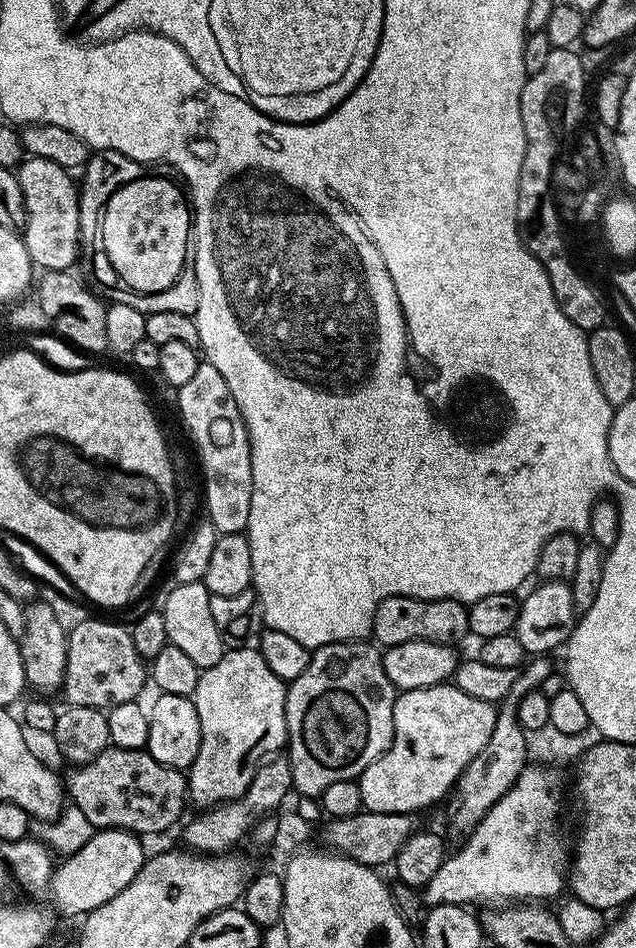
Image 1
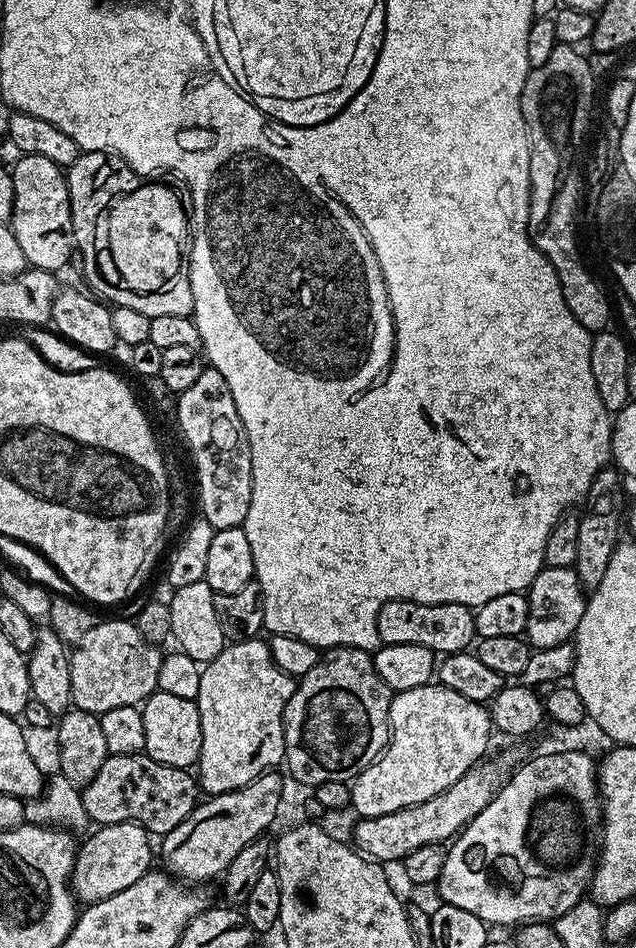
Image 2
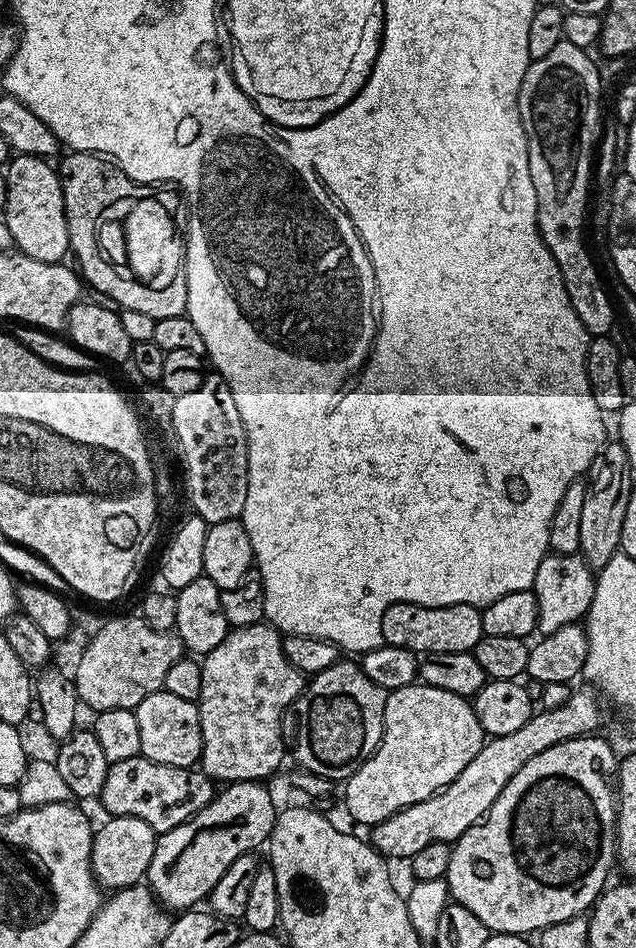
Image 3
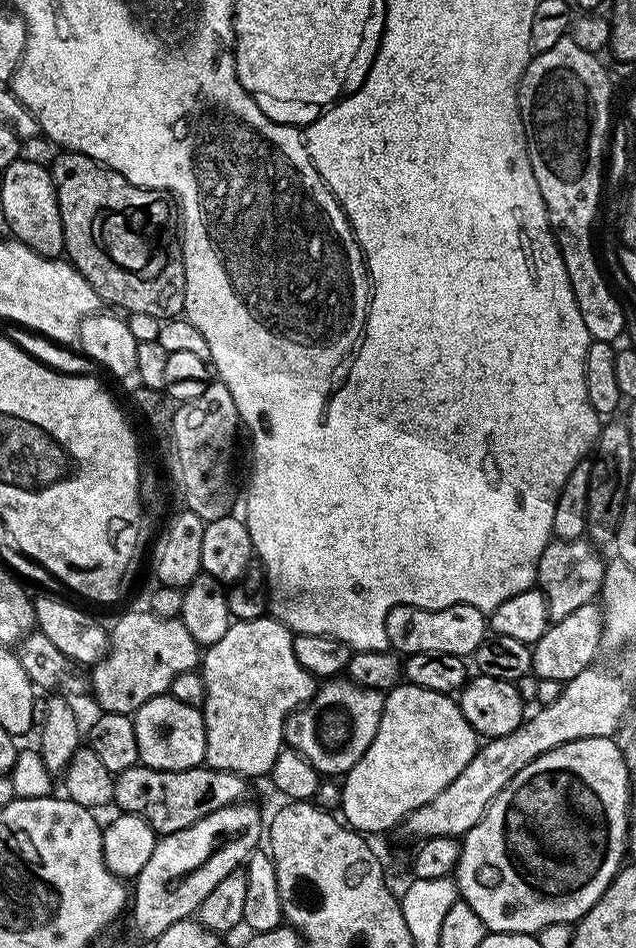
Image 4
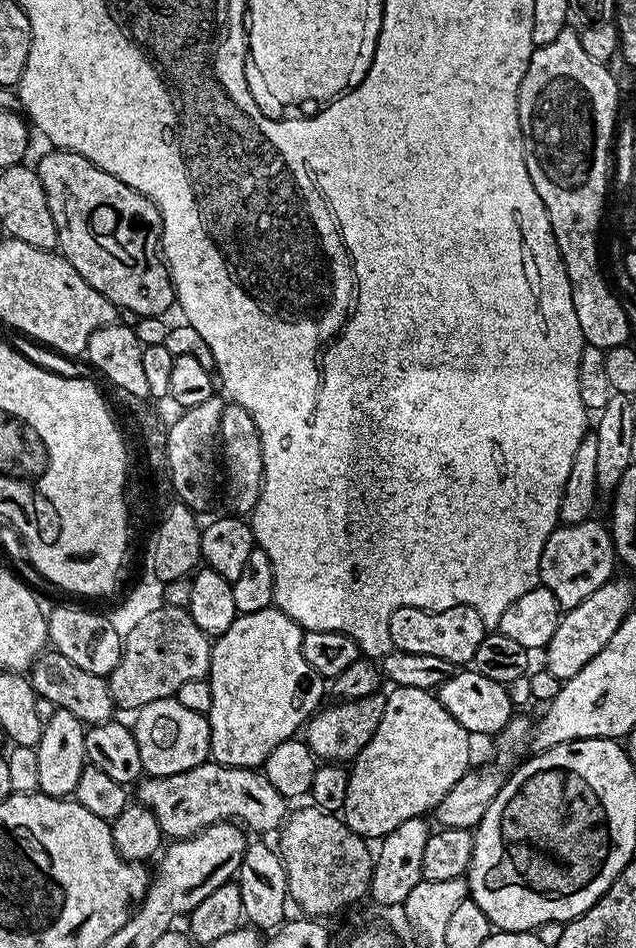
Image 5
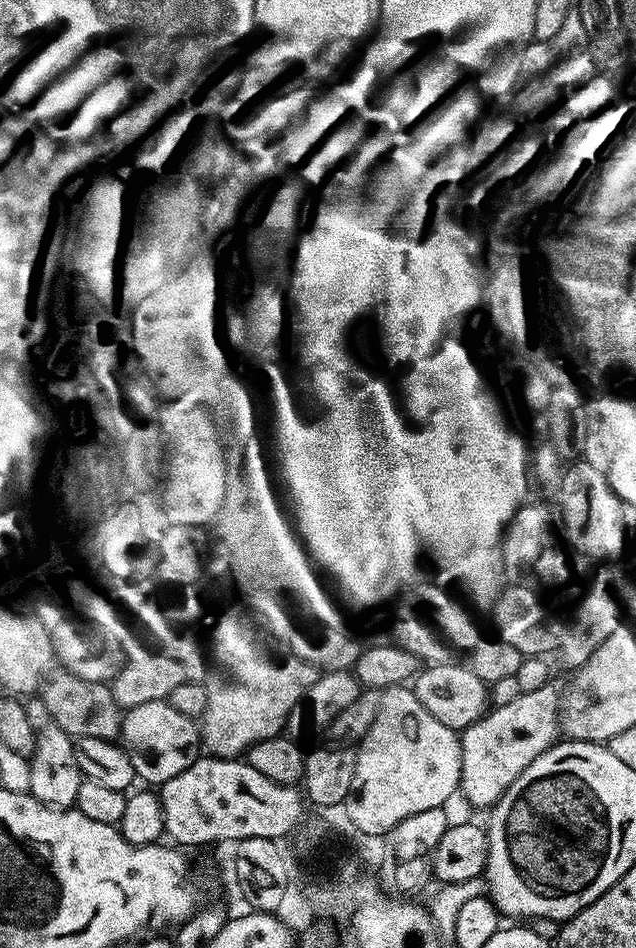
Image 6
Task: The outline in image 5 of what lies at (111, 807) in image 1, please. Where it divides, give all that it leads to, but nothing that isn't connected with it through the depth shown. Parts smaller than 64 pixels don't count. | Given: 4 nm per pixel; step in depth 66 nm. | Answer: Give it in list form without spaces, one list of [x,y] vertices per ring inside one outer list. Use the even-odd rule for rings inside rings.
[[[215,762],[199,764],[182,774],[145,775],[135,785],[134,796],[158,818],[161,833],[172,840],[187,840],[203,828],[221,822],[235,822],[256,832],[275,833],[290,812],[289,801],[270,784],[263,771],[231,768]]]

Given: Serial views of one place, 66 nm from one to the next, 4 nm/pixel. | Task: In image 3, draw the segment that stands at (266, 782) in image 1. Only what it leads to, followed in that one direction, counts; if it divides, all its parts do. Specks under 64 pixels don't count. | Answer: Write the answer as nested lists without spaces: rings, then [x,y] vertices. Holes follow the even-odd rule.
[[[238,780],[229,783],[225,788],[228,789],[225,792],[217,791],[211,802],[202,810],[198,810],[198,814],[182,822],[182,826],[174,826],[174,830],[157,835],[154,858],[150,858],[146,884],[165,909],[192,910],[199,905],[196,904],[199,900],[200,903],[207,901],[218,878],[222,878],[222,874],[226,874],[226,870],[234,866],[236,859],[255,853],[257,851],[255,848],[259,844],[261,847],[272,833],[278,811],[271,801],[267,783],[258,780]]]

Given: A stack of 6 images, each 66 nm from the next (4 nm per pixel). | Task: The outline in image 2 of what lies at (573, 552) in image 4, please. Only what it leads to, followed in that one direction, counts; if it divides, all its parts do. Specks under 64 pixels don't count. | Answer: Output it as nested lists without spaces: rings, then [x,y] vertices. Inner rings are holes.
[[[541,567],[534,582],[528,585],[526,595],[530,606],[530,618],[526,618],[524,636],[533,649],[567,644],[577,635],[575,632],[579,630],[580,623],[583,620],[585,623],[584,599],[586,599],[586,593],[578,580],[575,567]]]

